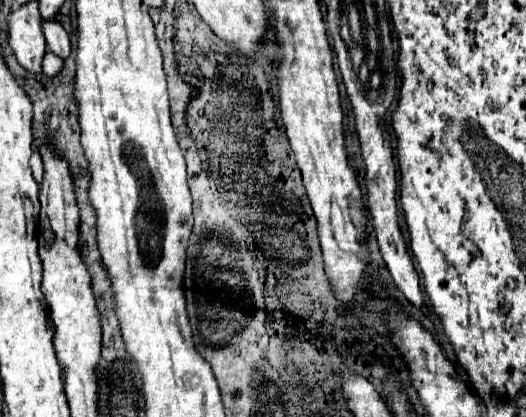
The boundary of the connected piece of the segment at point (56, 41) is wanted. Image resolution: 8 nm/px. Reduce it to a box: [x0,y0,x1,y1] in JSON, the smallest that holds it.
[42,20,70,60]

